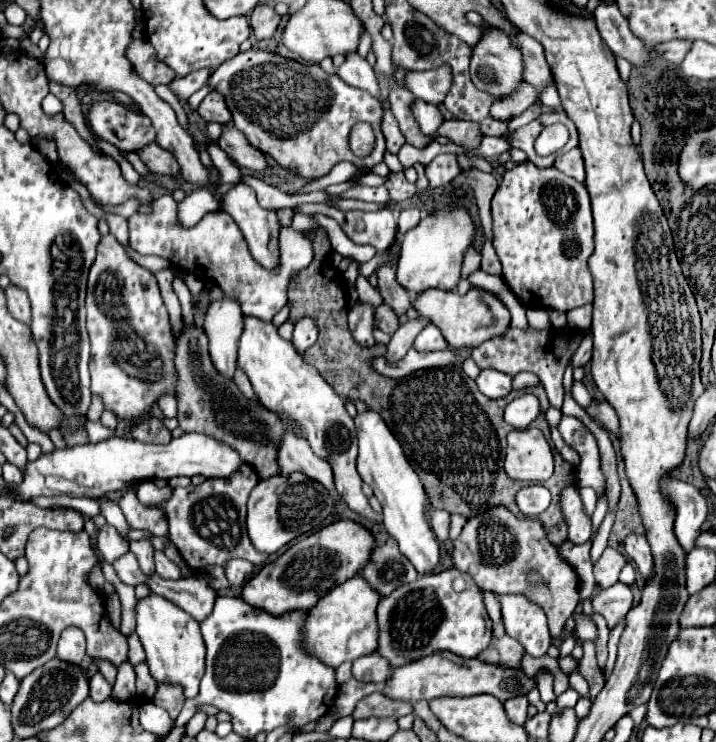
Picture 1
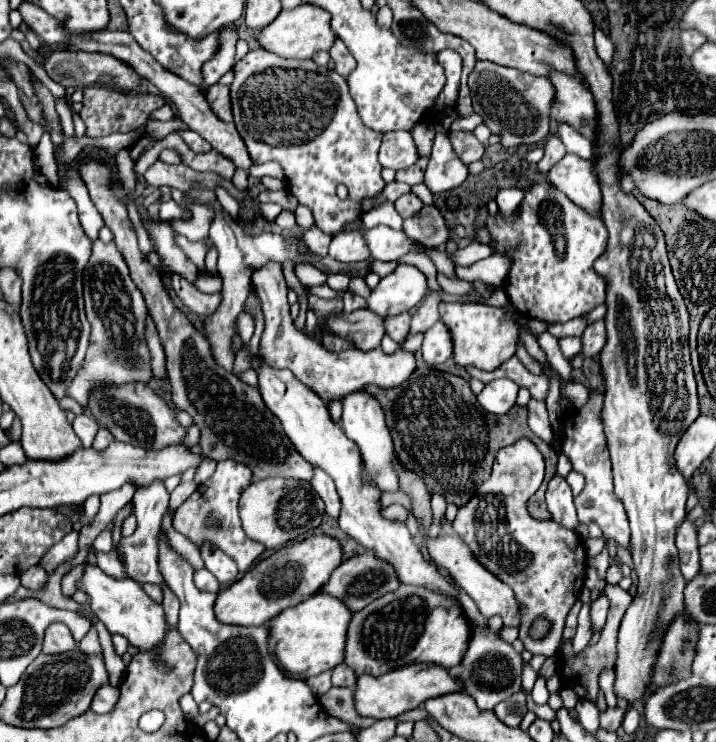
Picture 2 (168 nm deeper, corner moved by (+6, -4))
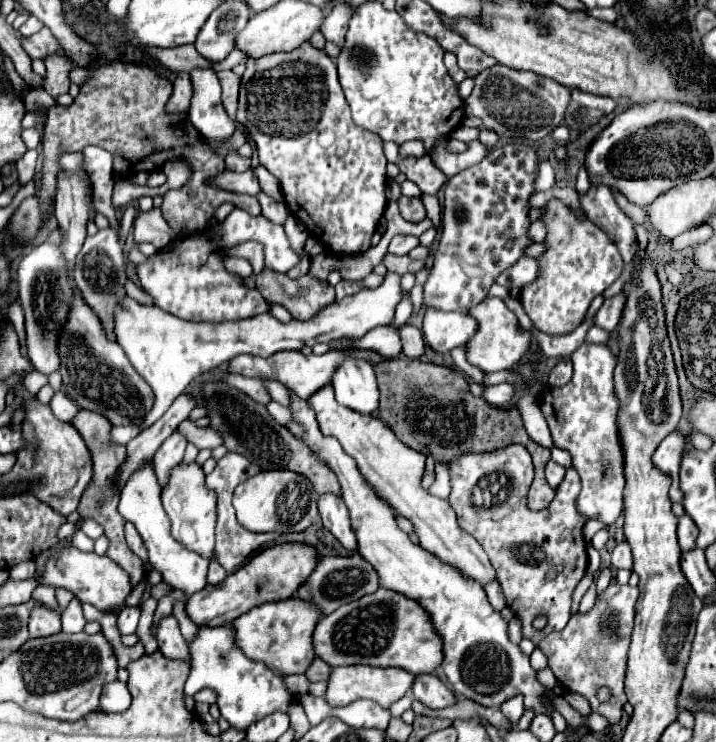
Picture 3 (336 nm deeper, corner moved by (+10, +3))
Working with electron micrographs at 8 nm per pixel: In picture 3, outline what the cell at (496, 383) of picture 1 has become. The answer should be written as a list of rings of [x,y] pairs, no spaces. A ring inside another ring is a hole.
[[[500,383],[484,389],[482,395],[490,405],[502,407],[502,405],[512,405],[514,403],[514,387],[510,383]]]

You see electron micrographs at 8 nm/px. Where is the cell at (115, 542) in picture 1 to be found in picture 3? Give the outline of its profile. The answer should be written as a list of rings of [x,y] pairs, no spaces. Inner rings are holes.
[[[84,519],[84,521],[82,521],[82,531],[84,531],[90,539],[98,539],[98,537],[104,533],[104,529],[102,529],[94,519]]]

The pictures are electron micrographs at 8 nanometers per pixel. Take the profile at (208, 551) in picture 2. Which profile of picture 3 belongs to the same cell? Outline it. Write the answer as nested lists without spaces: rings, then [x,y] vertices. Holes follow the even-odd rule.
[[[178,463],[170,469],[168,485],[162,487],[162,505],[170,519],[170,533],[186,549],[212,559],[214,549],[214,525],[216,525],[216,493],[206,487],[204,471],[198,463]]]

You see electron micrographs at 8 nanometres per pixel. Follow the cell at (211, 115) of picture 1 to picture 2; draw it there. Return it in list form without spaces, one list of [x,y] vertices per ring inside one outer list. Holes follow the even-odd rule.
[[[214,84],[208,88],[206,92],[206,100],[212,108],[212,112],[224,120],[224,122],[232,122],[232,110],[230,110],[230,90],[228,86],[220,86],[220,84]]]

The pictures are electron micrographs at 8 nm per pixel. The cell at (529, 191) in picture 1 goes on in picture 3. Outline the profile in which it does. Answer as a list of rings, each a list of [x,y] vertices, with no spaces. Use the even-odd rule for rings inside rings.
[[[552,199],[544,219],[548,227],[548,251],[540,255],[542,277],[522,289],[520,301],[534,327],[546,335],[572,333],[586,319],[592,299],[604,293],[622,273],[624,261],[610,237],[592,221],[580,221],[558,199]]]

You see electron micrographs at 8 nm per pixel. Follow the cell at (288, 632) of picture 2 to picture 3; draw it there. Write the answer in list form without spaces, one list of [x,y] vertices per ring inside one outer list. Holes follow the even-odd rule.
[[[290,597],[276,603],[262,603],[244,613],[242,617],[230,621],[228,627],[234,631],[238,649],[242,649],[242,653],[246,653],[250,661],[264,663],[272,669],[272,673],[286,677],[292,673],[304,673],[312,663],[312,633],[320,617],[320,609],[306,601]]]

